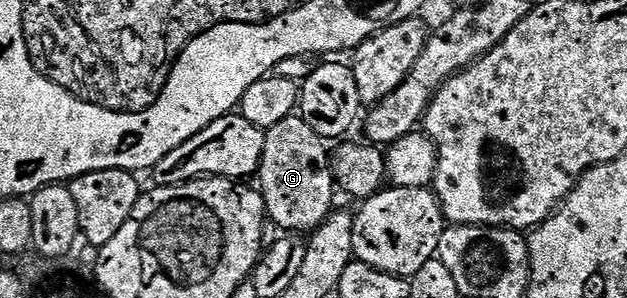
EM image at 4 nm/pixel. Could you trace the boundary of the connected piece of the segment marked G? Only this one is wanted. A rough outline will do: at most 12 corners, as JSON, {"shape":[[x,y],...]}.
{"shape":[[294,113],[265,131],[259,190],[285,233],[334,210],[326,140]]}

